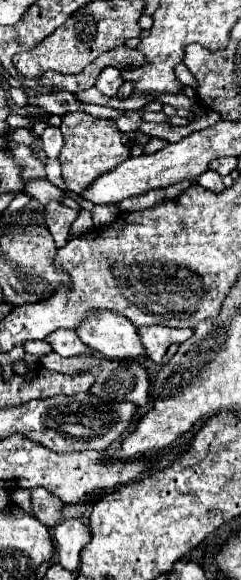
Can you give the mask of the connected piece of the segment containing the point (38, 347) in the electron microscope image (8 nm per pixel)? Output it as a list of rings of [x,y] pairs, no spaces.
[[[29,341],[29,343],[25,343],[25,351],[31,353],[31,355],[45,355],[51,349],[53,347],[47,341]]]

